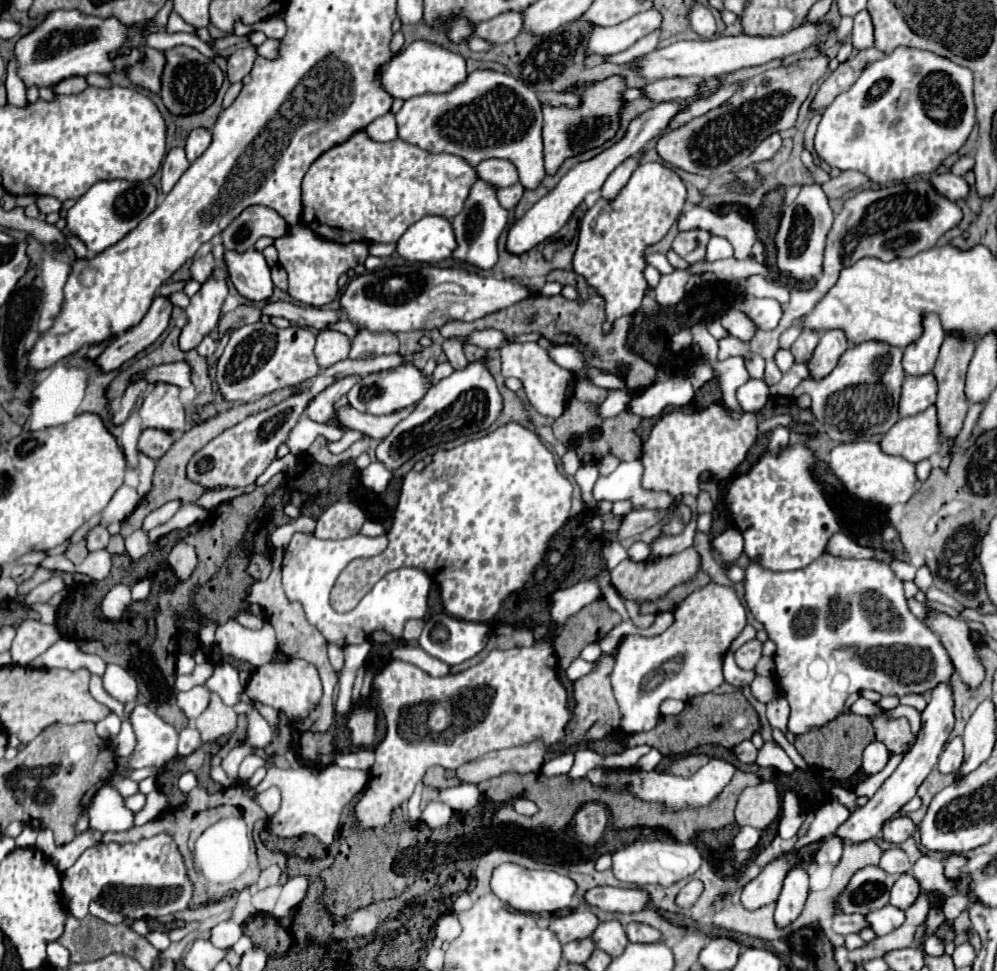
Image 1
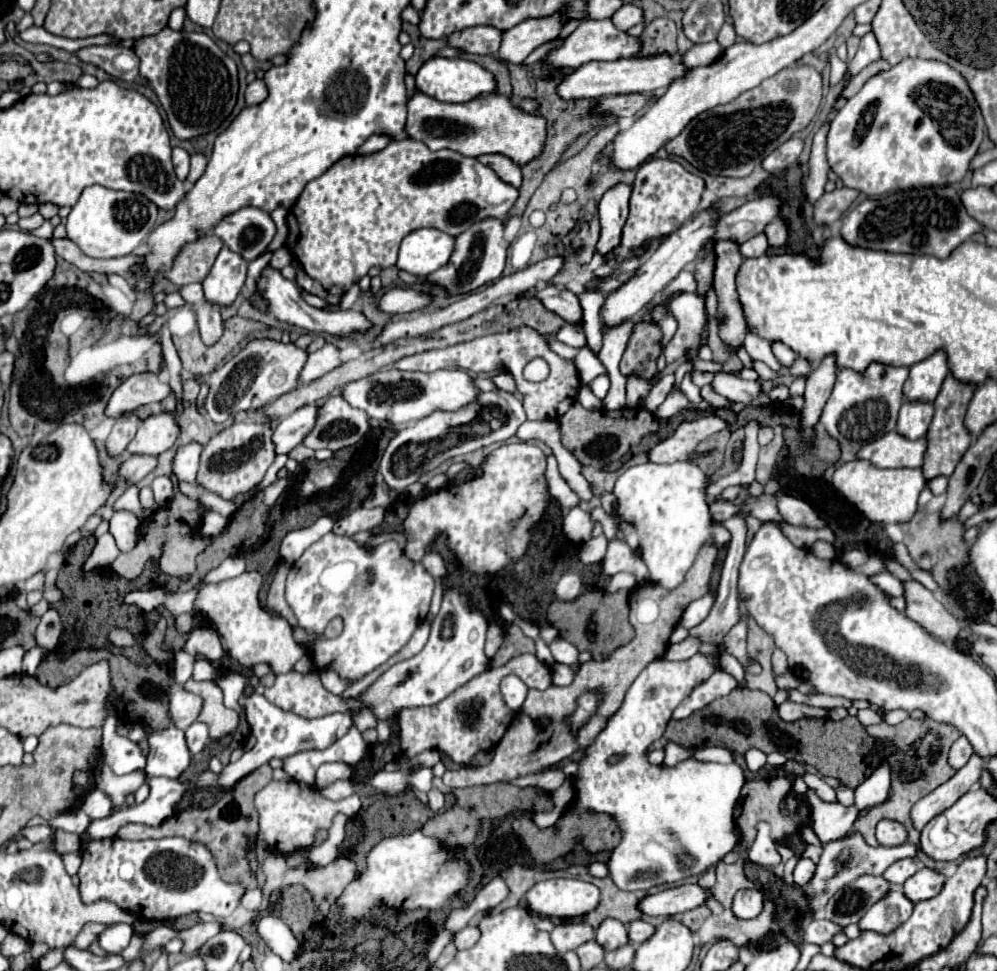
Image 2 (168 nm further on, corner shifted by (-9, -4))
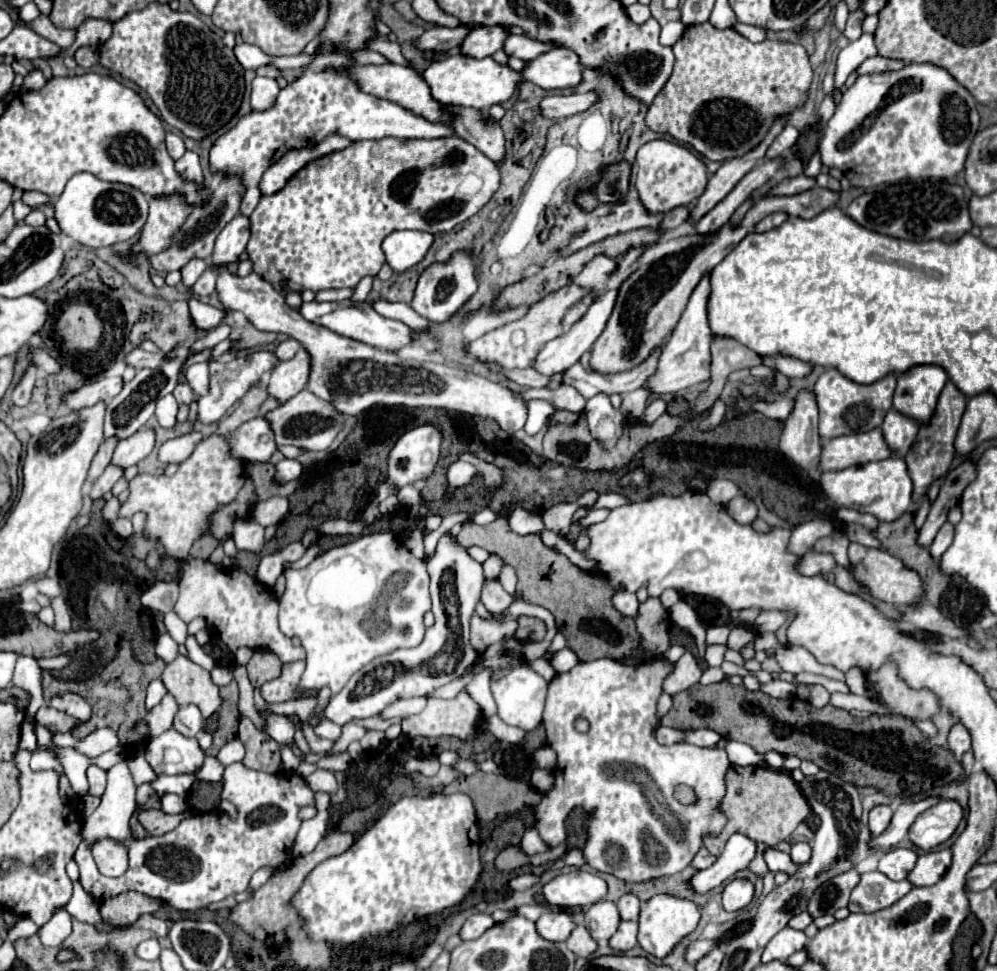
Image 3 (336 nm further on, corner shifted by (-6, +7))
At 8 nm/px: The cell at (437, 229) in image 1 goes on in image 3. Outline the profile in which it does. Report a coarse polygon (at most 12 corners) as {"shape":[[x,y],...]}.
{"shape":[[396,230],[384,238],[382,252],[394,272],[416,266],[434,236]]}

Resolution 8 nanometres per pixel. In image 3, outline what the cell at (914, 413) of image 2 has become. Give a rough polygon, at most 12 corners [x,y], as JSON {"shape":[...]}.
{"shape":[[890,410],[882,434],[892,456],[904,458],[918,424]]}

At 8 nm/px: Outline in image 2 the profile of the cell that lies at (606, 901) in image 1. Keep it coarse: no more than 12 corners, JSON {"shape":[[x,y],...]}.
{"shape":[[681,885],[647,895],[639,911],[673,917],[705,903],[709,891]]}

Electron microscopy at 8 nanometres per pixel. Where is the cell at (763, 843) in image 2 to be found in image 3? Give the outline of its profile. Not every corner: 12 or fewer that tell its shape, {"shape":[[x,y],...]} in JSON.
{"shape":[[768,848],[764,858],[772,872],[792,876],[798,864],[790,854]]}

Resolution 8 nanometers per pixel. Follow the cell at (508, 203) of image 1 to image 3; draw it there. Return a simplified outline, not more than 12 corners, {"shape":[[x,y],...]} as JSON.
{"shape":[[458,136],[360,140],[262,196],[246,246],[282,296],[354,288],[394,230],[498,190]]}

